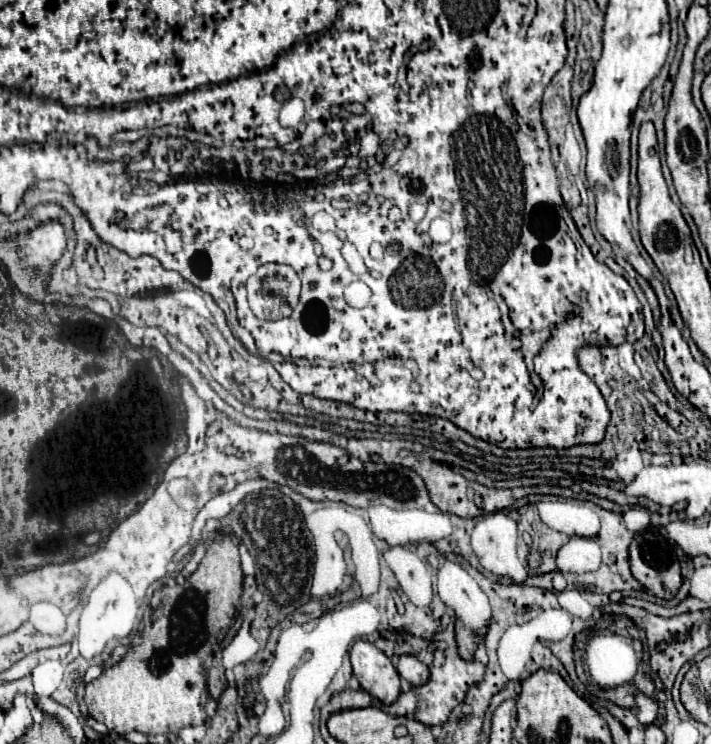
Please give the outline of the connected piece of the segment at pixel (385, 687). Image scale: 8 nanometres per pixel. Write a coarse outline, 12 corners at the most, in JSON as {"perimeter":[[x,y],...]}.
{"perimeter":[[356,641],[350,663],[360,687],[384,705],[400,695],[392,661]]}

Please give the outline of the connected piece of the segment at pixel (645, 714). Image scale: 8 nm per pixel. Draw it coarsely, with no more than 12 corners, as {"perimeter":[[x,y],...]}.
{"perimeter":[[636,695],[632,713],[646,727],[656,721],[658,703]]}

